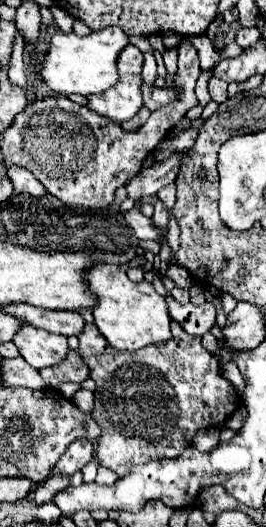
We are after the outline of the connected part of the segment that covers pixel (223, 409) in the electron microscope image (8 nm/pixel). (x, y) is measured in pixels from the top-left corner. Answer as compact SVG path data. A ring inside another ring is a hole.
M171 321L173 337L167 343L153 343L143 351L115 351L93 323L87 323L79 335L79 355L91 367L91 379L95 381L95 411L91 413L101 427L97 441L99 465L113 469L119 477L127 475L131 467L157 461L163 457L177 457L191 445L193 435L205 427L221 427L227 417L241 407L241 397L221 375L219 361L201 345L201 337L189 335L177 321Z

